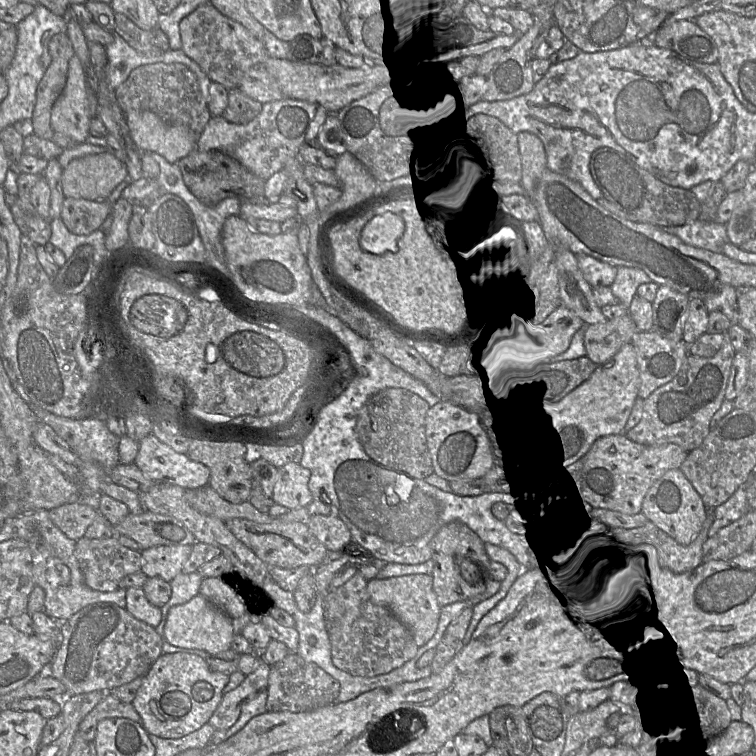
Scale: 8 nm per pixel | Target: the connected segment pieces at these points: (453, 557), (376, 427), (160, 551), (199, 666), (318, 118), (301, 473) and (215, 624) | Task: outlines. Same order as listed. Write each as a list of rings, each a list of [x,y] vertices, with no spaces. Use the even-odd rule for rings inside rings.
[[[451,522],[443,526],[431,540],[432,561],[431,576],[433,590],[440,607],[459,602],[471,601],[484,593],[488,582],[490,558],[485,543],[480,537],[462,522]]]
[[[386,388],[371,396],[360,410],[356,436],[366,454],[376,462],[406,475],[425,479],[434,472],[425,434],[429,404],[403,388]]]
[[[192,545],[155,546],[141,551],[141,571],[148,577],[160,577],[170,582],[182,572],[186,560],[189,558]]]
[[[162,653],[144,674],[132,704],[149,734],[181,738],[209,721],[224,695],[229,675],[213,670],[204,658],[187,653]]]
[[[285,97],[264,103],[261,112],[246,124],[231,123],[221,115],[211,116],[198,136],[195,149],[220,151],[267,180],[282,170],[288,159],[298,157],[299,148],[305,141],[317,139],[328,114],[328,110],[320,104]]]
[[[290,462],[278,469],[273,500],[289,510],[307,507],[313,500],[309,490],[310,471],[300,463]]]
[[[200,594],[187,603],[170,609],[164,634],[173,646],[200,649],[209,653],[230,649],[235,635],[232,619]]]

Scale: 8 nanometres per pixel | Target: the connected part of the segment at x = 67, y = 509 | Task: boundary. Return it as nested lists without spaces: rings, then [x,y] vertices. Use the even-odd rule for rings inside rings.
[[[67,503],[49,510],[53,524],[74,541],[84,537],[87,528],[99,514],[98,510],[78,503]]]

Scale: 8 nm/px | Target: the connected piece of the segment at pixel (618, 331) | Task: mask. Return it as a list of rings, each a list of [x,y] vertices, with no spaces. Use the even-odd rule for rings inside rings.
[[[628,313],[603,323],[586,325],[583,339],[586,357],[601,365],[624,344],[631,343],[636,332],[638,329]]]

